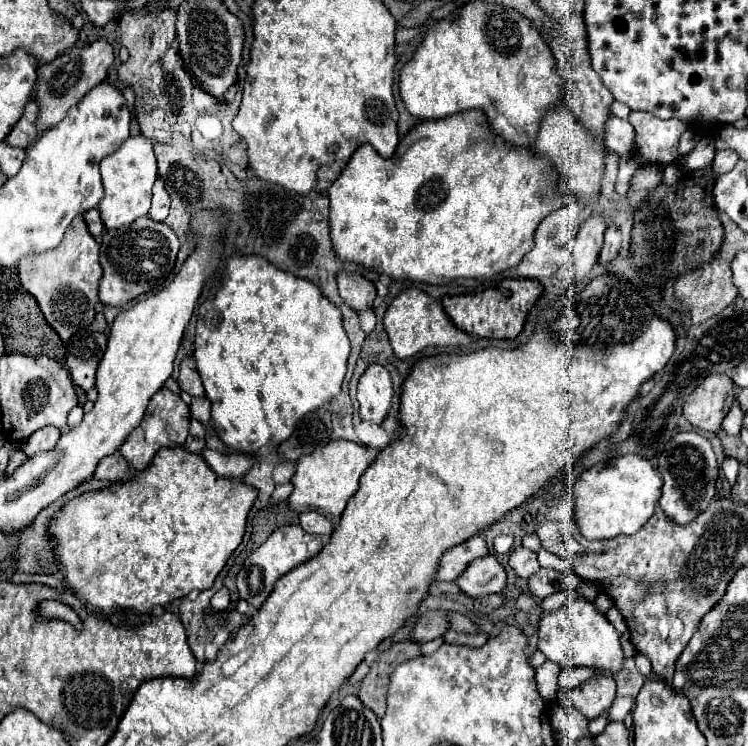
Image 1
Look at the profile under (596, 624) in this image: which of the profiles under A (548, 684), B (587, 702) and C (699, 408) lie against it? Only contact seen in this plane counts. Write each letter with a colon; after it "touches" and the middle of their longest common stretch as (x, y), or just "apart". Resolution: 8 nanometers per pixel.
A: touches (555, 662)
B: touches (604, 673)
C: apart

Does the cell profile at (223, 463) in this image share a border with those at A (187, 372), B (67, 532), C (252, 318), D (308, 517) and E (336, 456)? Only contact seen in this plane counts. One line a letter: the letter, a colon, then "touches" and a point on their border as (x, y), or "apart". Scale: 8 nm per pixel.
A: apart
B: touches (215, 472)
C: touches (241, 453)
D: apart
E: apart

